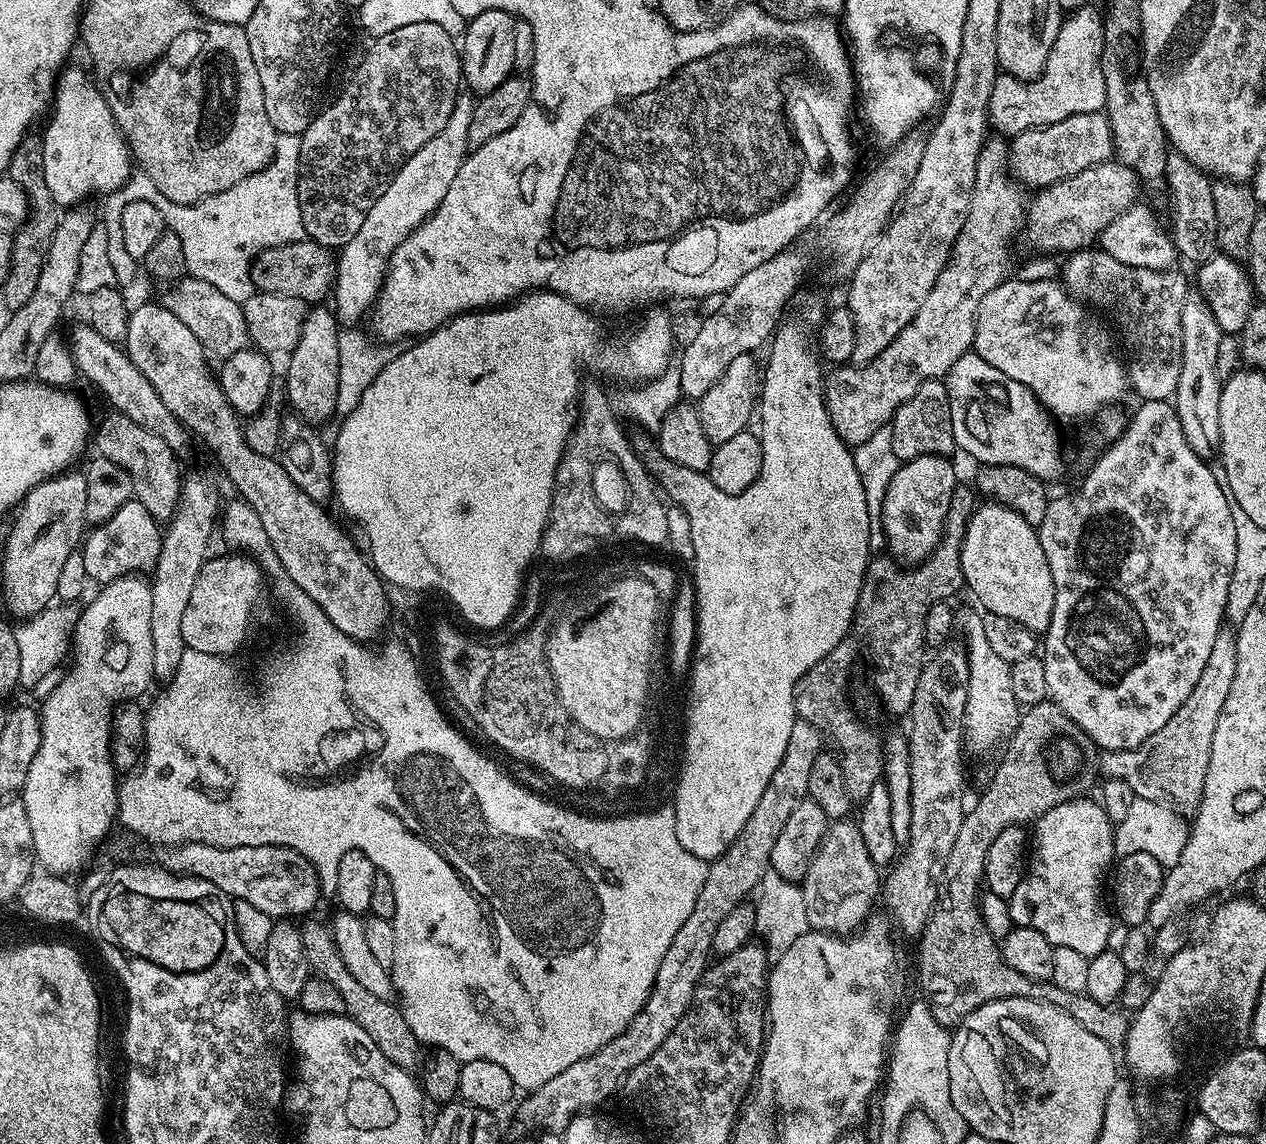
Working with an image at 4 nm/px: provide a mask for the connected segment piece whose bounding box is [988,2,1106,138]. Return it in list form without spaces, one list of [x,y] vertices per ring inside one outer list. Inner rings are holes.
[[[1090,2],[1086,6],[1069,11],[1061,19],[1058,38],[1054,38],[1050,58],[1046,58],[1046,66],[1041,76],[1035,76],[1032,80],[1019,80],[1017,76],[997,75],[996,85],[988,103],[989,125],[999,135],[1011,138],[1027,128],[1041,128],[1047,124],[1062,122],[1062,118],[1070,118],[1074,114],[1103,112],[1106,102],[1106,78],[1102,78],[1103,49],[1104,18],[1101,9],[1096,9],[1095,3]]]

